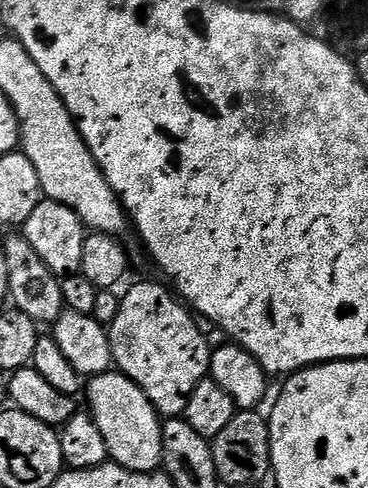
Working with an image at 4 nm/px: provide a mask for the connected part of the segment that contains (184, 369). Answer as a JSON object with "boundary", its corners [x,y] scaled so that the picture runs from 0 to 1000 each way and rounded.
{"boundary":[[[440,582],[359,584],[342,607],[337,598],[329,609],[326,635],[293,668],[293,678],[318,760],[370,783],[380,799],[391,799],[391,807],[429,842],[432,855],[484,857],[503,846],[522,799],[533,799],[538,785],[563,777],[576,705],[560,699],[557,684],[538,674],[541,658],[522,645],[519,633],[459,588],[454,590]]]}

